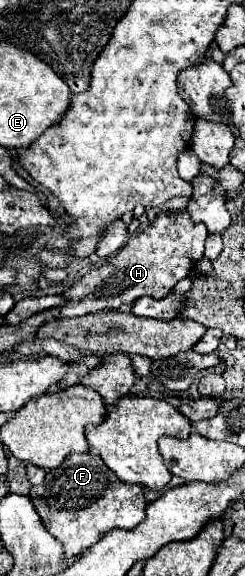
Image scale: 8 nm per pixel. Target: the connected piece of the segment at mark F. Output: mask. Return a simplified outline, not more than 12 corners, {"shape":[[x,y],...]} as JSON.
{"shape":[[70,455],[30,497],[66,557],[144,519],[142,487]]}

